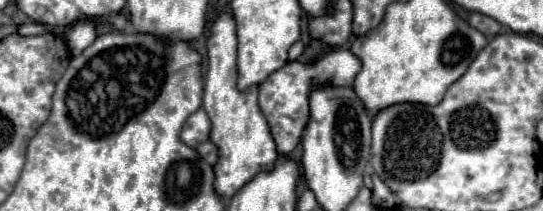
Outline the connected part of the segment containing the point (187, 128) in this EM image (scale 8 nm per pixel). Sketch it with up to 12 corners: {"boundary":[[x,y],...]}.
{"boundary":[[198,109],[184,123],[180,139],[188,147],[208,141],[210,119]]}

